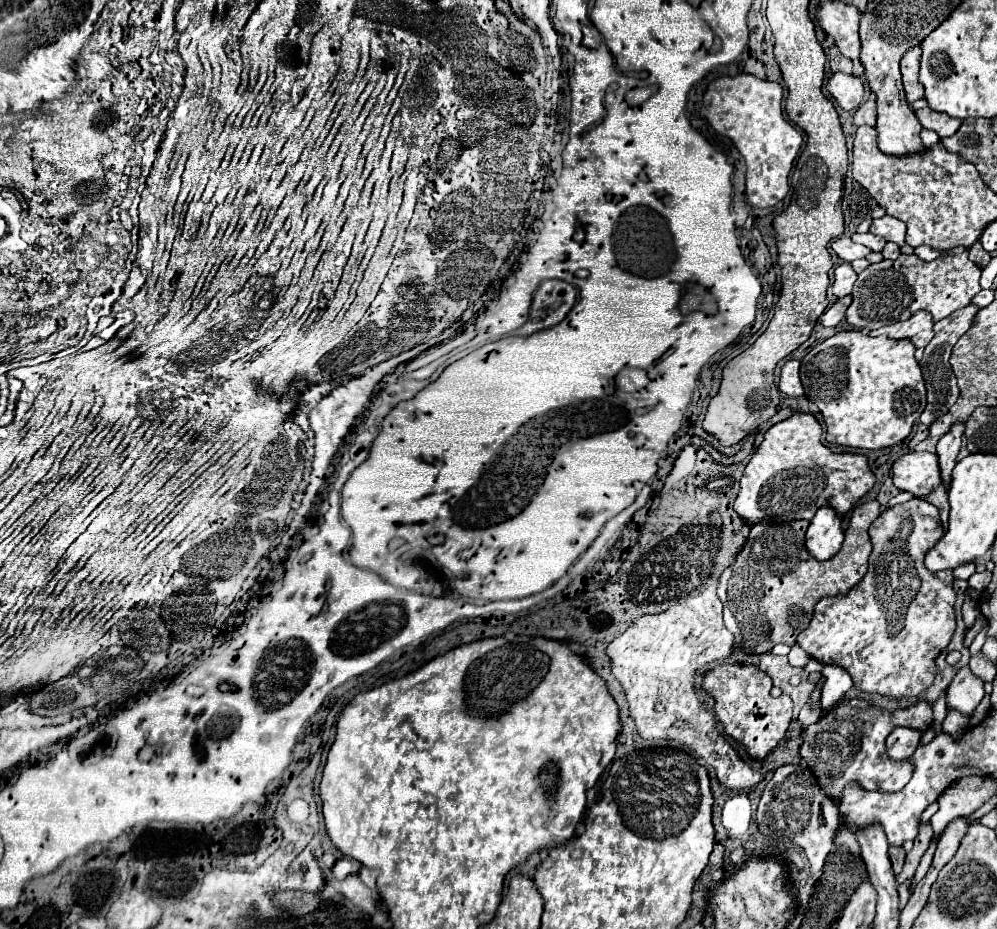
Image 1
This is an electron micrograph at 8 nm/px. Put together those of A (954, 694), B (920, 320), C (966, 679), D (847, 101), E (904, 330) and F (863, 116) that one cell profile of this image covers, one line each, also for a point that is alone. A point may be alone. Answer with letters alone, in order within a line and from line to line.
A C
B E
D
F

